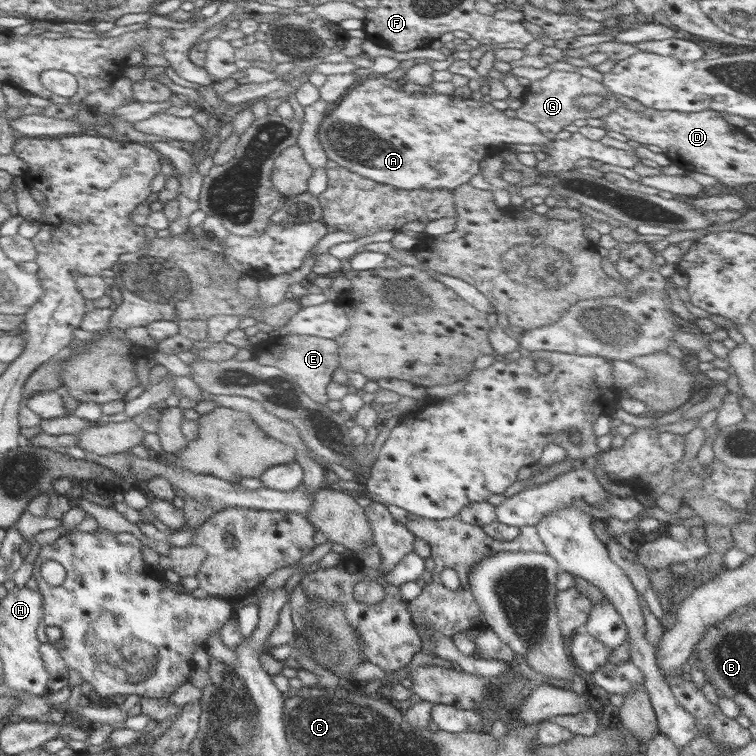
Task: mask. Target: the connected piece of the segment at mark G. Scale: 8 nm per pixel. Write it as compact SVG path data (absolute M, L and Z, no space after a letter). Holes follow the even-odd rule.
M551 71L540 79L530 81L525 86L524 94L521 96L522 106L515 109L516 118L533 124L543 134L545 139L549 141L554 140L555 134L561 132L563 126L571 124L573 120L577 120L577 118L585 119L590 116L599 119L607 115L609 111L613 111L613 109L622 106L622 103L613 94L610 94L609 90L605 90L605 88L600 82L582 76L576 71ZM587 94L597 94L597 96L603 98L603 101L592 112L583 112L583 110L579 109L573 103L575 96L587 96Z

